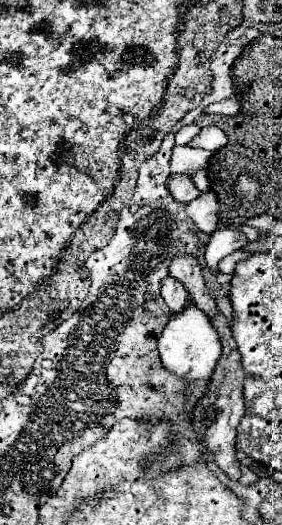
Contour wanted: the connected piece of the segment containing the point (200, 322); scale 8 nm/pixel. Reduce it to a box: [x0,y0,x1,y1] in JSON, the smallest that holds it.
[159,302,221,410]

